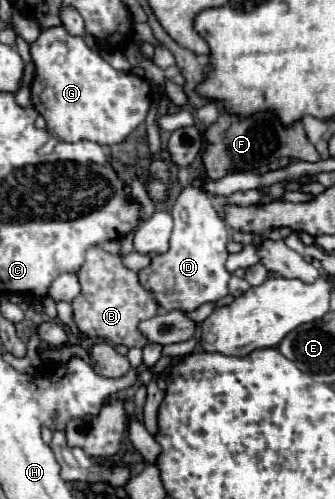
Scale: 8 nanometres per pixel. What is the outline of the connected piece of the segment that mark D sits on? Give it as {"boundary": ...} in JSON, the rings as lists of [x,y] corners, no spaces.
{"boundary":[[[192,181],[190,187],[182,189],[178,201],[172,207],[174,229],[170,237],[170,249],[150,261],[148,267],[138,271],[140,285],[152,293],[158,305],[166,311],[194,311],[202,303],[220,301],[228,295],[228,279],[224,263],[228,257],[226,241],[228,227],[220,213],[214,209],[210,197],[202,189],[202,181]]]}

